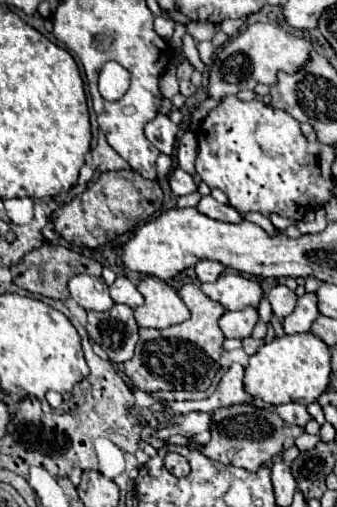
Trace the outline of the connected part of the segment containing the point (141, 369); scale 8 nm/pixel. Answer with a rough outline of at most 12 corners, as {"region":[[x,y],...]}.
{"region":[[184,284],[190,318],[140,332],[130,388],[204,392],[220,370],[224,308]]}

